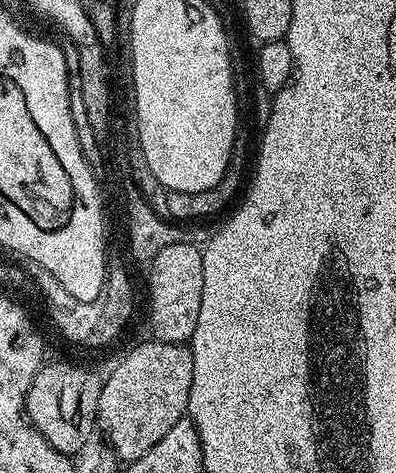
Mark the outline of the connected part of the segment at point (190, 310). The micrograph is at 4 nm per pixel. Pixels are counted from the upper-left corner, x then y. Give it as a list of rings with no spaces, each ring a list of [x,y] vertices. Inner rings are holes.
[[[194,243],[165,246],[149,264],[151,276],[147,287],[151,290],[151,332],[163,343],[190,344],[193,329],[197,329],[197,317],[201,313],[201,293],[205,289],[205,265],[203,252]],[[161,257],[167,265],[161,265]]]

